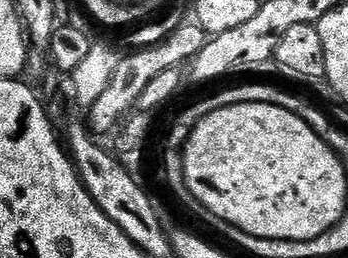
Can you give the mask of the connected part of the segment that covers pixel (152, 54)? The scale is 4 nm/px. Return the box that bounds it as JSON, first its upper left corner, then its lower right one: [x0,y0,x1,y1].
[88,23,207,137]

